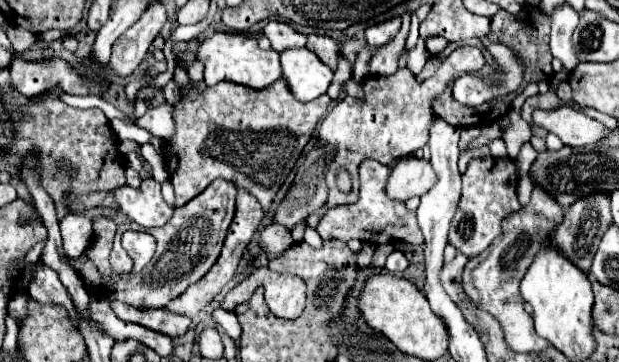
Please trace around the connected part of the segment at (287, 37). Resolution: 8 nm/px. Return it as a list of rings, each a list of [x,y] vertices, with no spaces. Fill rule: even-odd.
[[[269,21],[265,25],[265,31],[263,33],[269,37],[271,47],[277,53],[283,53],[283,49],[305,47],[305,43],[307,43],[307,37],[303,33],[297,33],[291,25],[281,23],[281,21]]]

